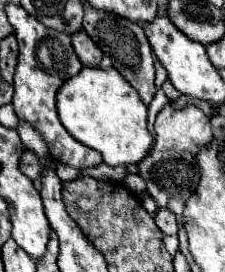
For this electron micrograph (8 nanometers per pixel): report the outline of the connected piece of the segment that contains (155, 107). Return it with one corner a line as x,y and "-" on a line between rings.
159,88
148,107
147,127
154,138
156,137
156,133
154,131
154,123
156,116
167,103
169,103
169,100
165,96
162,89

